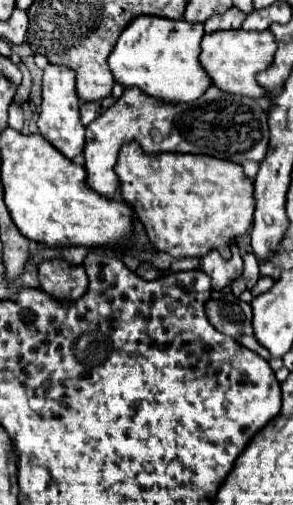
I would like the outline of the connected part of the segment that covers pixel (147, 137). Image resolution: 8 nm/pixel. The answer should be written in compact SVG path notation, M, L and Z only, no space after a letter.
M211 85L201 99L187 105L161 103L161 99L153 99L137 87L125 89L125 93L105 113L101 113L87 125L83 155L87 185L93 191L105 197L113 197L115 189L119 187L113 167L117 163L119 149L129 141L141 143L145 153L201 153L231 163L243 163L247 159L259 163L265 157L269 143L267 103L243 95L225 93L215 85Z

